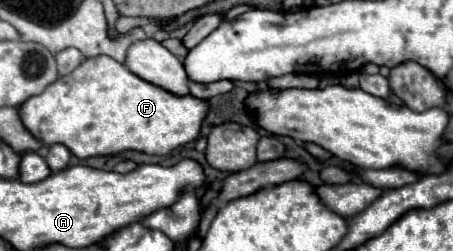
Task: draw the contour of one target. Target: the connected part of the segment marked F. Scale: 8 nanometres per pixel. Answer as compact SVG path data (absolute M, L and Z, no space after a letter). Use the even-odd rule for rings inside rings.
M112 57L84 59L72 73L50 83L40 95L20 105L22 123L46 145L62 143L78 159L118 155L134 149L148 155L168 155L178 145L198 139L210 101L174 95L134 75Z

